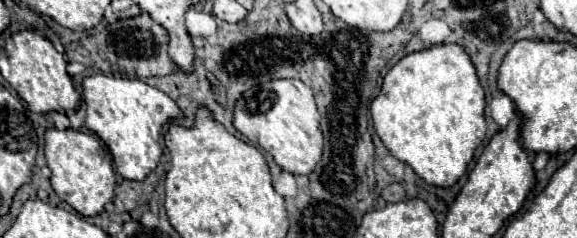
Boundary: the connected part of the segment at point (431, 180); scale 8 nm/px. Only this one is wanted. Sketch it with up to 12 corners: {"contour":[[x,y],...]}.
{"contour":[[457,44],[407,54],[371,102],[393,158],[451,188],[485,140]]}

